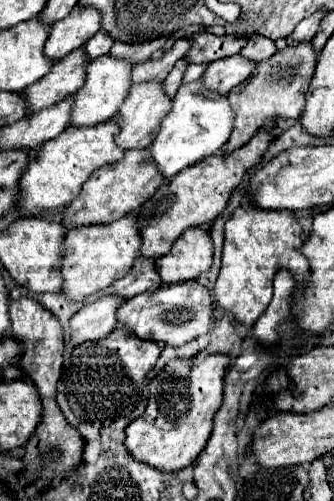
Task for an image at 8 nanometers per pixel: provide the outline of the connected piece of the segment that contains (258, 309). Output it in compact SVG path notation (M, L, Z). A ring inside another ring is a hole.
M246 203L234 209L232 217L224 225L224 251L222 251L222 269L214 287L216 305L230 311L236 321L252 327L256 319L266 311L272 299L272 279L278 273L278 267L284 265L292 271L292 275L302 283L308 277L308 261L296 249L302 245L302 229L294 215L294 211L262 211L254 207L254 203Z

